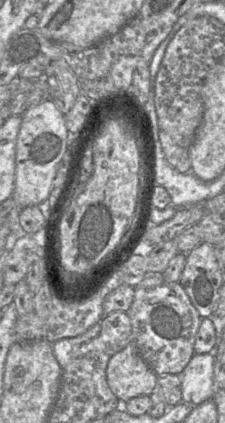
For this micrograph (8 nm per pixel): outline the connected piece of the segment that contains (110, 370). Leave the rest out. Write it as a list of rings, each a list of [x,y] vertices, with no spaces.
[[[133,344],[114,354],[106,367],[106,380],[121,403],[157,389],[158,375],[148,366]]]

